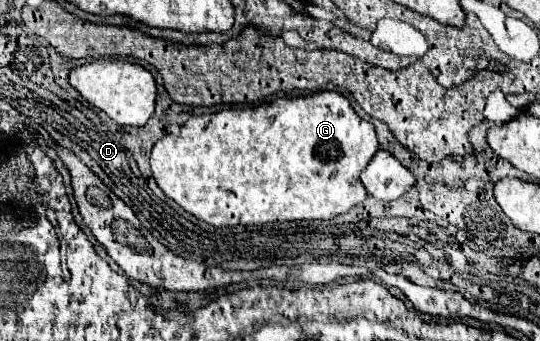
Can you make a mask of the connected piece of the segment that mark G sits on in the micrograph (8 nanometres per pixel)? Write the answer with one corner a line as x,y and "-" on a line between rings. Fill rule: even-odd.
334,91
308,97
278,99
244,109
224,109
190,117
180,135
156,141
150,167
158,187
184,211
215,227
256,225
274,221
332,219
348,213
368,197
358,175
380,149
372,123
360,119
350,101

